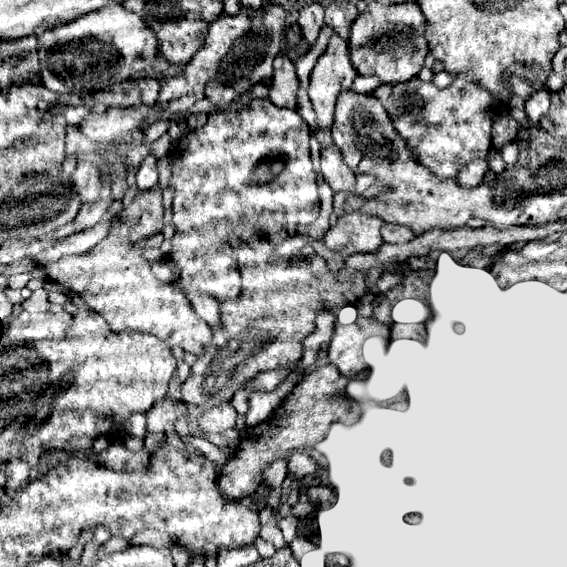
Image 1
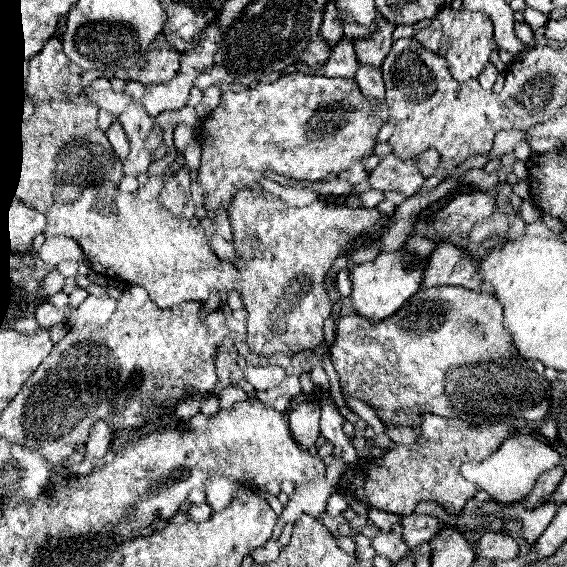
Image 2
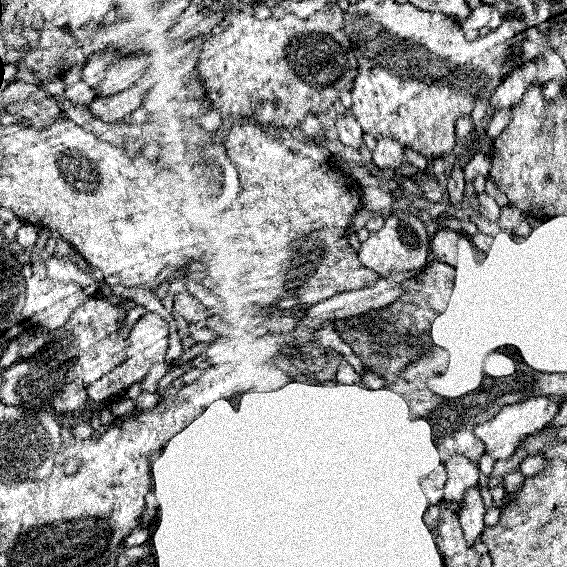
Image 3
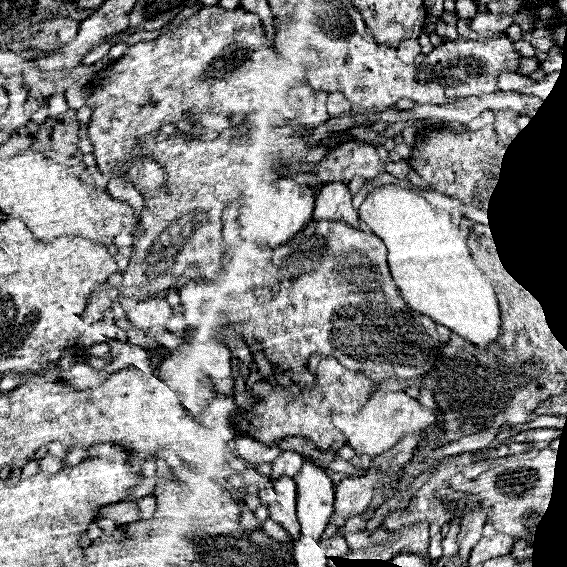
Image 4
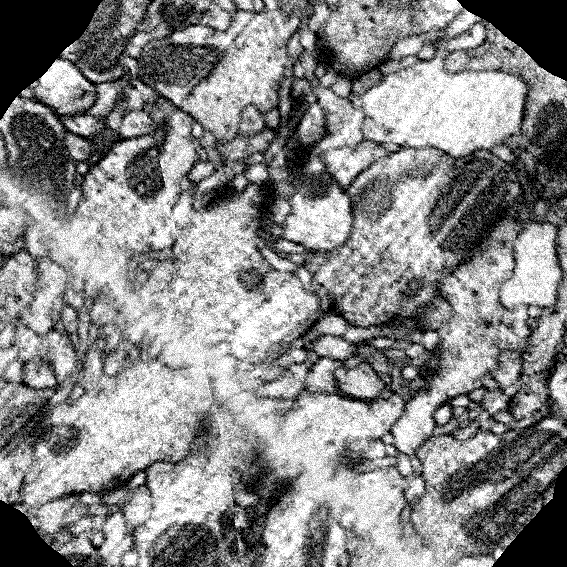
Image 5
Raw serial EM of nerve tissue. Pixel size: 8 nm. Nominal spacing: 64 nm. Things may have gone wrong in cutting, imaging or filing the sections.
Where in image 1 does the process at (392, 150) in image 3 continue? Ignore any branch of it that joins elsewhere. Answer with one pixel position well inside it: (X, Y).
(394, 234)

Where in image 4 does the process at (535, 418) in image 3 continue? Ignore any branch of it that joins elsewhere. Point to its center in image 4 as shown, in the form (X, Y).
(386, 419)

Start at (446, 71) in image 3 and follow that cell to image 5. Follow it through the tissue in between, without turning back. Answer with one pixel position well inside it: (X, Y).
(217, 76)

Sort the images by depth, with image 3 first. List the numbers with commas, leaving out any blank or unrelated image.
3, 5, 2, 4, 1

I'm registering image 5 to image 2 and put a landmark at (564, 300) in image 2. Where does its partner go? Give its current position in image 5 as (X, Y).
(442, 93)

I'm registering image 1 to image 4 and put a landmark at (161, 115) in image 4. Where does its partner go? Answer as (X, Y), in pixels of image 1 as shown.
(231, 207)

